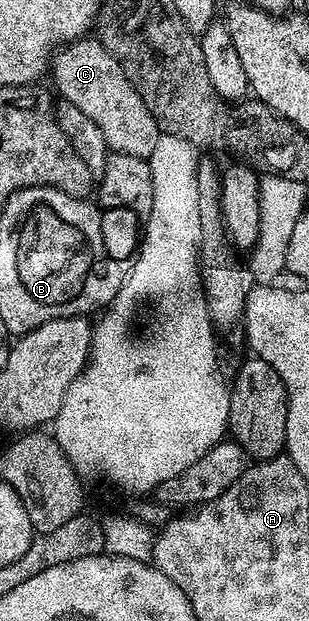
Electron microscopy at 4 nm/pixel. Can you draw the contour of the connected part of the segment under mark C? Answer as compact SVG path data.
M87 41L72 42L54 55L55 86L63 93L60 94L62 101L72 102L81 108L81 112L85 112L85 116L101 128L108 151L150 159L161 133L159 125L129 84L125 72L121 72L117 60L113 60L113 56L109 56L107 49L98 41Z

